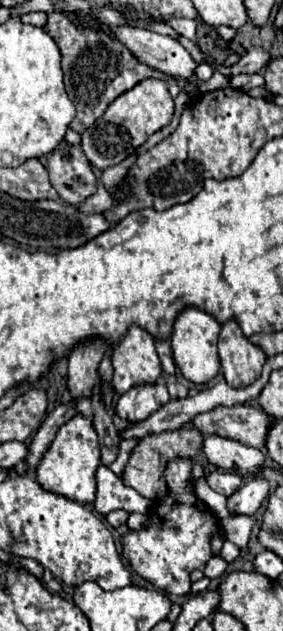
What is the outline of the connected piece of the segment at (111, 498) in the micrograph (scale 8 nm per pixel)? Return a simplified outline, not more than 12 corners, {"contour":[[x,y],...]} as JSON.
{"contour":[[107,466],[97,470],[95,508],[149,512],[151,500],[123,484]]}

